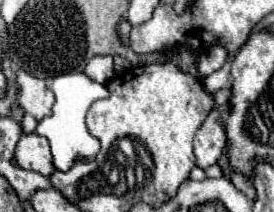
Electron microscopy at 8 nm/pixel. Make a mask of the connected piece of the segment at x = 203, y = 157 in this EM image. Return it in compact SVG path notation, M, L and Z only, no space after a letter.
M216 109L210 111L210 115L206 117L206 121L202 123L202 127L194 137L194 155L196 155L196 165L200 169L208 169L210 165L214 165L224 153L224 147L228 143L226 133L218 123L218 117L220 113Z

